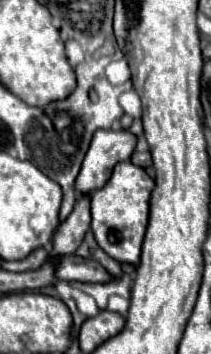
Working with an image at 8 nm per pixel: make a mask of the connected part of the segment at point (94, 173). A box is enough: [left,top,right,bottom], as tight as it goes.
[74,129,136,195]

